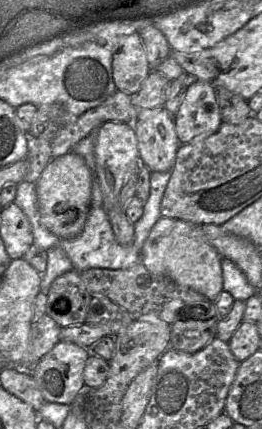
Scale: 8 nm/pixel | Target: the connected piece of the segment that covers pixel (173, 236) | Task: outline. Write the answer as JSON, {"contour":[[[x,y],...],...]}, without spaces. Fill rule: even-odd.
{"contour":[[[161,216],[151,229],[151,232],[142,247],[140,261],[149,272],[168,277],[179,285],[203,294],[212,302],[215,302],[221,291],[223,291],[222,257],[207,240],[200,225],[192,224],[180,219]]]}

